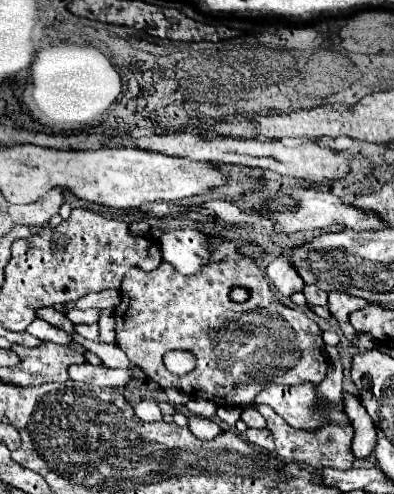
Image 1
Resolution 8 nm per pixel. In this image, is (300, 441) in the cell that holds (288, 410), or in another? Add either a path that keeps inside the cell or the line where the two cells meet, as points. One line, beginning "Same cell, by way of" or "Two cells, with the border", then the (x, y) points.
Two cells, with the border (266, 427), (265, 417), (259, 412), (259, 408), (262, 405), (271, 407), (289, 426), (307, 432), (314, 432), (330, 425), (340, 427), (351, 425)

